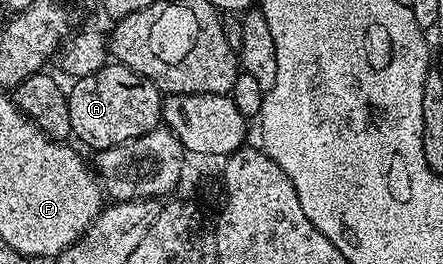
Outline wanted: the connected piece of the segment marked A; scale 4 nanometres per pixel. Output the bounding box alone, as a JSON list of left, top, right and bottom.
[67,64,161,152]

